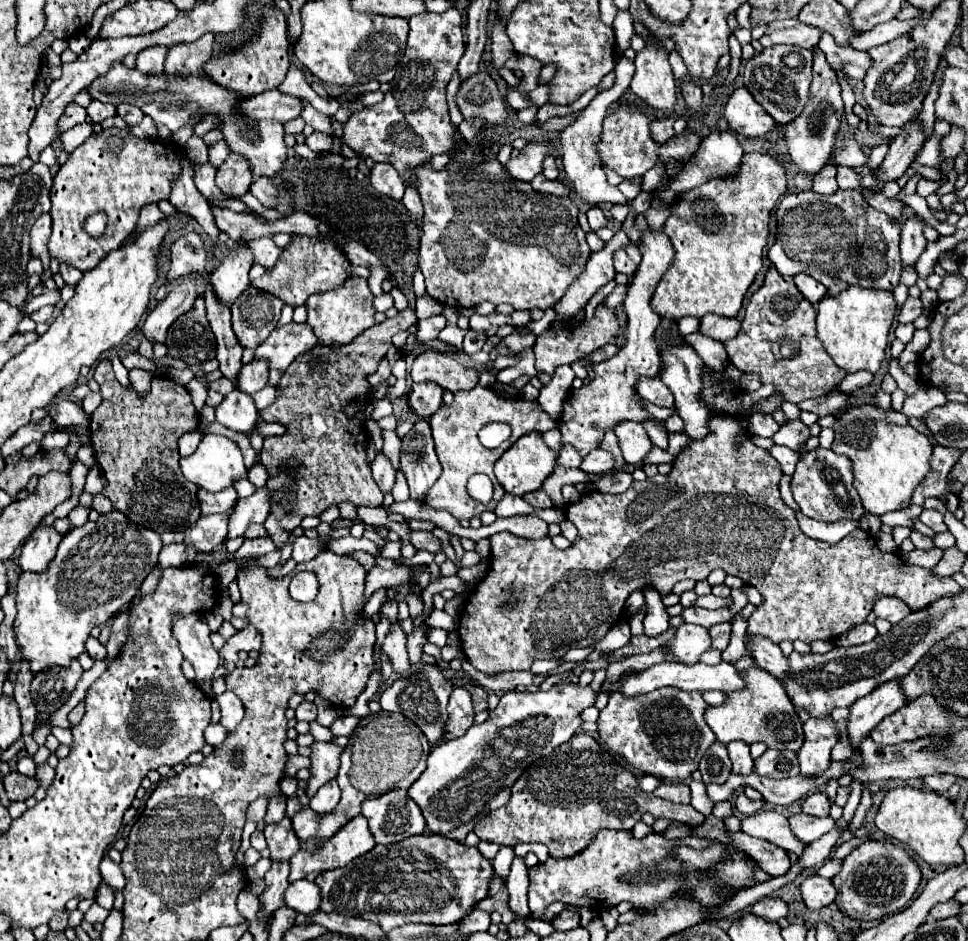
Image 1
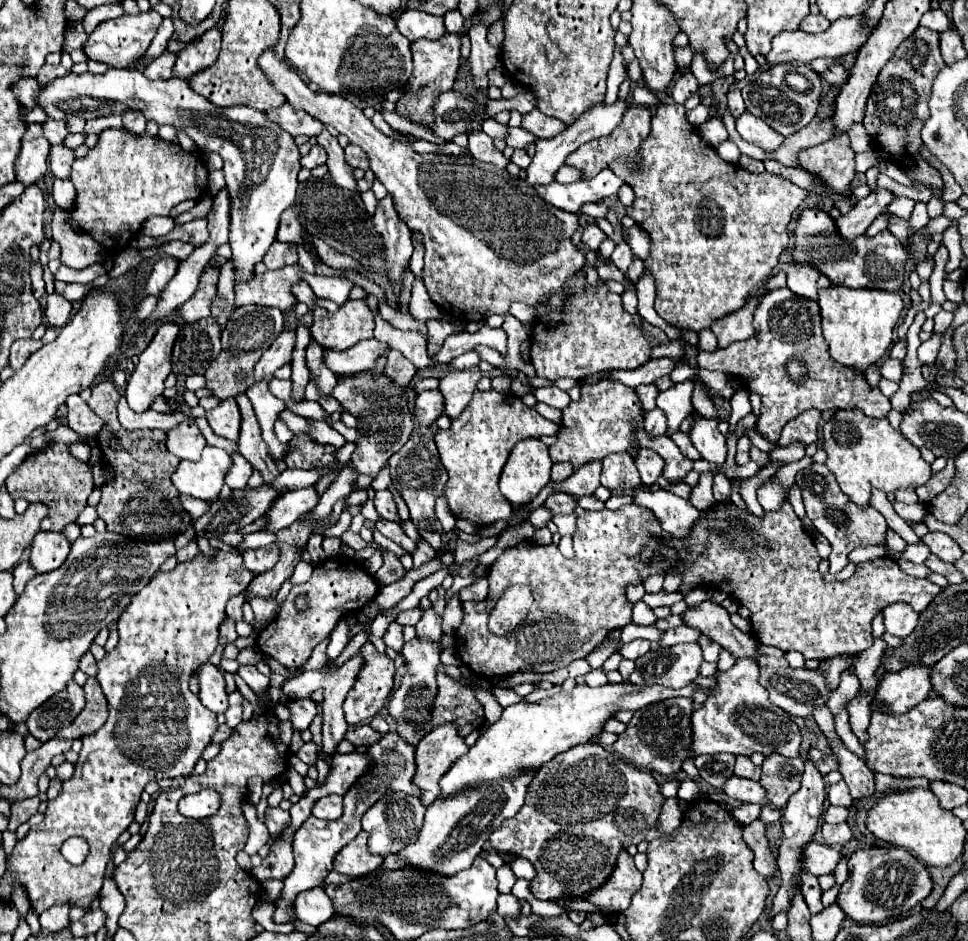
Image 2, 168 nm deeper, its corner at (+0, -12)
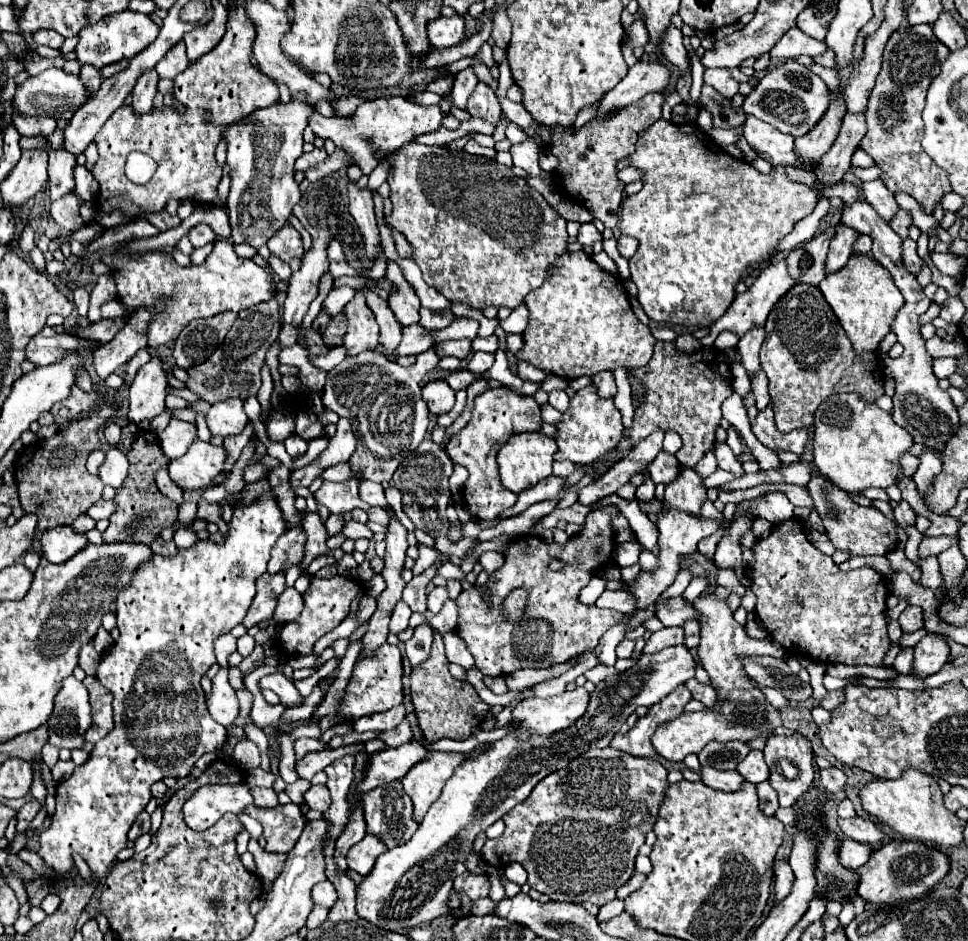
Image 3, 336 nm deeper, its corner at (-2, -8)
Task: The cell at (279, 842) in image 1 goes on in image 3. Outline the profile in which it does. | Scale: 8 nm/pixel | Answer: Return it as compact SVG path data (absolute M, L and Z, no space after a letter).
M250 787L250 793L254 797L256 807L276 807L278 805L278 795L274 789L262 789L262 787Z

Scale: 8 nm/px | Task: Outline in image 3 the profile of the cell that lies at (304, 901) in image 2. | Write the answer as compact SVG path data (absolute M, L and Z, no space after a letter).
M322 881L318 883L314 889L312 889L312 899L314 903L318 905L324 905L324 907L332 907L336 903L336 889L330 881Z

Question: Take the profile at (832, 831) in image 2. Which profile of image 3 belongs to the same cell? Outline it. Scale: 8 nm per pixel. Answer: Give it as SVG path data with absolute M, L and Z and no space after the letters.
M854 817L854 819L838 819L838 827L848 839L854 839L858 843L886 843L888 835L872 821Z

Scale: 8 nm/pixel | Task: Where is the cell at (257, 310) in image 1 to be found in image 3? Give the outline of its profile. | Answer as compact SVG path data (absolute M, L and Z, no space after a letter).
M276 299L240 311L234 327L228 331L226 339L222 341L222 347L218 347L218 351L214 351L214 355L206 359L206 363L198 363L186 369L188 379L184 385L210 405L218 401L226 401L230 397L246 399L248 395L256 395L260 389L260 369L264 365L264 355L268 347L278 339L278 331L280 331L280 323L278 323Z

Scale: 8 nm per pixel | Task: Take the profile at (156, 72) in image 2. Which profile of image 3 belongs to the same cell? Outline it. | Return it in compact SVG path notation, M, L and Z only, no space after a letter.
M176 43L166 55L164 59L156 65L156 71L160 77L166 77L166 79L174 79L178 73L182 73L186 67L188 67L188 59L186 59L186 47L184 43Z

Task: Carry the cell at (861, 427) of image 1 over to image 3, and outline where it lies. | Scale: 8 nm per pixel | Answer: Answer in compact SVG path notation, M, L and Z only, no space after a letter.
M854 393L830 395L814 411L814 465L842 491L858 493L868 487L890 487L900 475L900 457L912 447L912 437L892 421L876 403L866 403Z

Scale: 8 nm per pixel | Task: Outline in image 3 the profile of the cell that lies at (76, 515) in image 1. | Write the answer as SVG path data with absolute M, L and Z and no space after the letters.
M100 499L94 507L90 507L88 509L88 515L92 517L92 519L108 519L112 513L116 511L116 503L110 499L110 501L104 501L104 499Z

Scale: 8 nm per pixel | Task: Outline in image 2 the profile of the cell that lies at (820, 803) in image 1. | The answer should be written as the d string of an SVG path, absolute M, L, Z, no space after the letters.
M828 807L826 811L824 811L824 821L826 823L842 823L842 821L846 821L846 817L848 817L848 809L846 807Z

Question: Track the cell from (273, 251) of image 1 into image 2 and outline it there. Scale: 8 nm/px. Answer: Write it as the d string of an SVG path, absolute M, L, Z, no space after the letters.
M272 243L272 247L268 249L268 253L264 255L262 263L266 265L266 269L280 269L292 263L298 263L298 255L294 251L294 247L290 247L288 243Z

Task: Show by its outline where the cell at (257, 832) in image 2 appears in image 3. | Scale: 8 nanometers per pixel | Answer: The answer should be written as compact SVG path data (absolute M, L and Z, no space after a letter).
M248 783L238 785L204 785L200 787L184 805L184 819L192 829L204 831L212 827L220 809L230 809L232 813L242 813L246 805L252 803Z

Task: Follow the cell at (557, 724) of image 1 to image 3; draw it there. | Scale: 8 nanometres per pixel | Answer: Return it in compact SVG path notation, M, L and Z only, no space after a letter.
M584 687L564 691L558 697L526 699L512 711L514 721L520 721L514 733L520 739L528 739L530 735L552 735L574 725L584 715L586 705L588 693Z

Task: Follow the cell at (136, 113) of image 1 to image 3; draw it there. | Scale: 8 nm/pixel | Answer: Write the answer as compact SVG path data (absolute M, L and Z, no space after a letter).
M154 69L144 71L132 91L132 107L134 111L138 111L138 115L146 113L152 109L152 101L156 95L156 83L158 83L158 73Z

